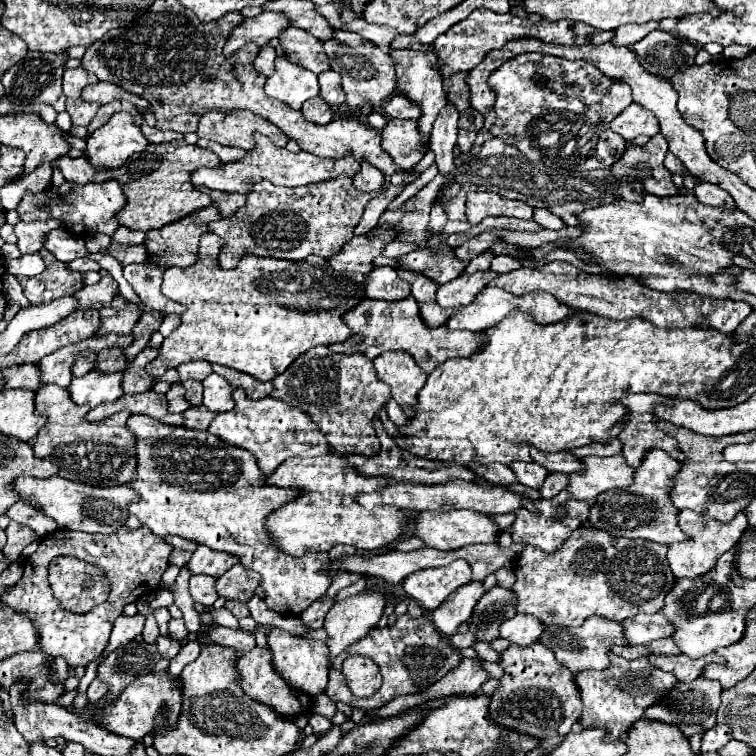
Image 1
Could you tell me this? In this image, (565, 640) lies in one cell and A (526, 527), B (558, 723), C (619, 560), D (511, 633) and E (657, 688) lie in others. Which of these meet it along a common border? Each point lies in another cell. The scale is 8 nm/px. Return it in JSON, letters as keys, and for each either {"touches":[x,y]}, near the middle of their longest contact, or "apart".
{"A":"apart","B":{"touches":[556,658]},"C":{"touches":[583,621]},"D":{"touches":[542,633]},"E":{"touches":[596,668]}}

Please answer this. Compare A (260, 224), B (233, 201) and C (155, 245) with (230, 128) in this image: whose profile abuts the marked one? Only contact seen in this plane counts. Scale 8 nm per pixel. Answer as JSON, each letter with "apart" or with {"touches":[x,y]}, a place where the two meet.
{"A":"apart","B":"apart","C":"apart"}

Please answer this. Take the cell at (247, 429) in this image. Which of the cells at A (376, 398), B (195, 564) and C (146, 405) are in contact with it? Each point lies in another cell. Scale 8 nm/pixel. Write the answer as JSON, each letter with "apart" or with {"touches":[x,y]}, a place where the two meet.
{"A":{"touches":[307,416]},"B":"apart","C":"apart"}

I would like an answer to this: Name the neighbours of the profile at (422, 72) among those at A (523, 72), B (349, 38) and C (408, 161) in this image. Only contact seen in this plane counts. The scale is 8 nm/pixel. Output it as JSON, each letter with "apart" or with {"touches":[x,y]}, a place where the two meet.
{"A":"apart","B":{"touches":[394,71]},"C":{"touches":[418,130]}}

